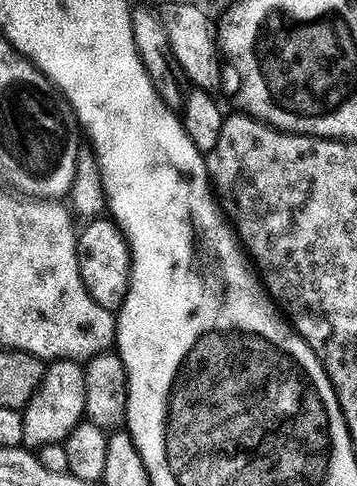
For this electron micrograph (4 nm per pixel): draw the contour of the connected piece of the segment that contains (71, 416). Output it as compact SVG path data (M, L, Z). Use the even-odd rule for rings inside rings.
M55 361L49 366L33 399L22 413L24 445L39 451L46 445L61 445L86 416L86 371L76 361Z

